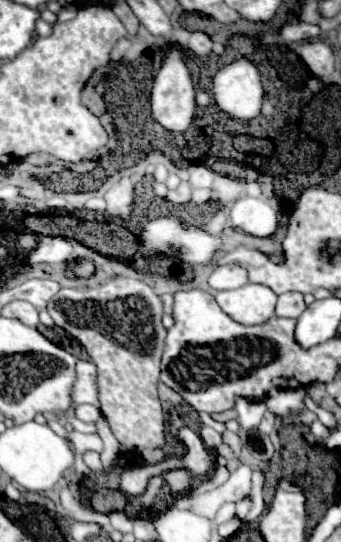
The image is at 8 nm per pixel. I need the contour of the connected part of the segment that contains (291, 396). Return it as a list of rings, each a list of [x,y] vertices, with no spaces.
[[[273,388],[273,393],[265,399],[265,404],[273,415],[279,419],[303,413],[303,399],[307,399],[307,389],[279,389]]]

